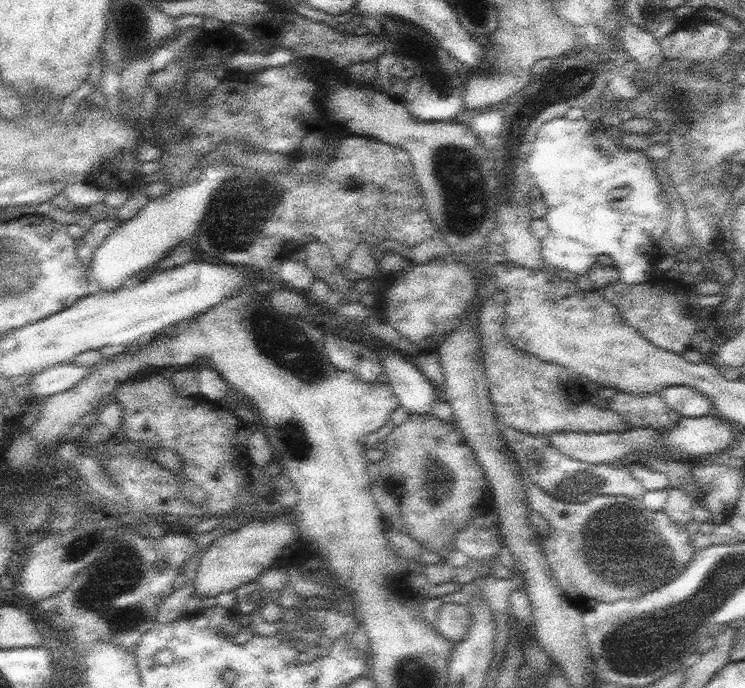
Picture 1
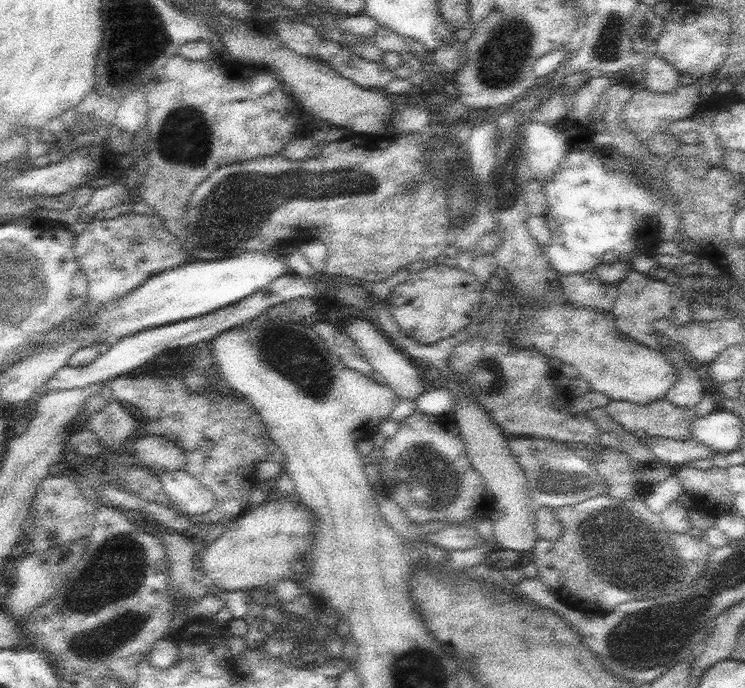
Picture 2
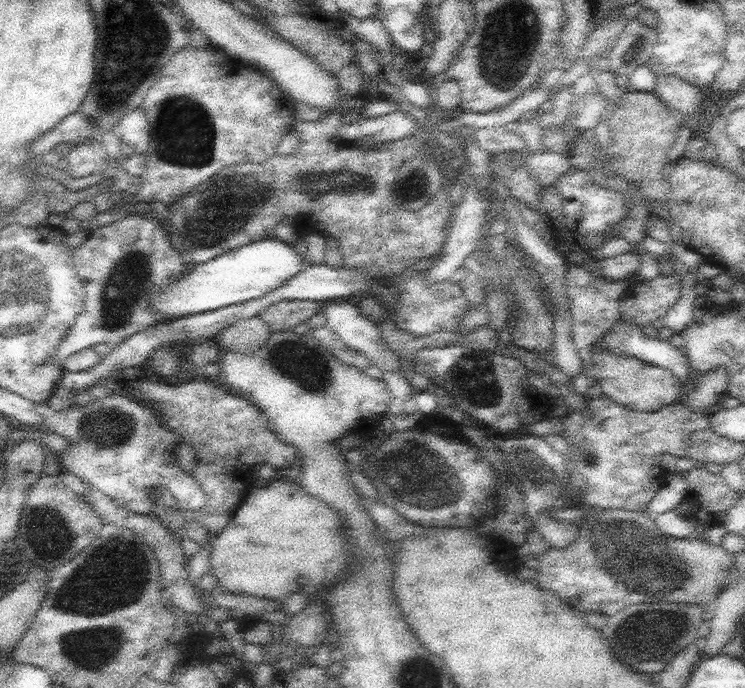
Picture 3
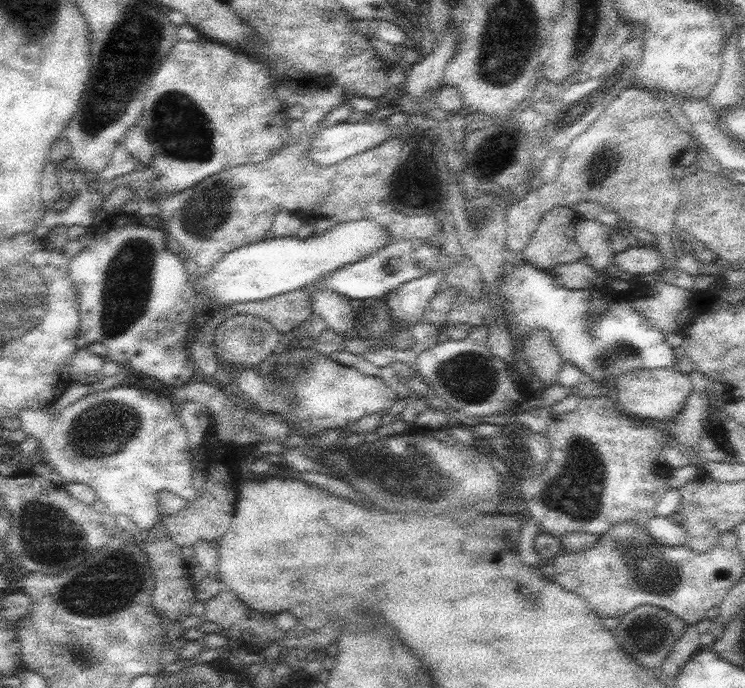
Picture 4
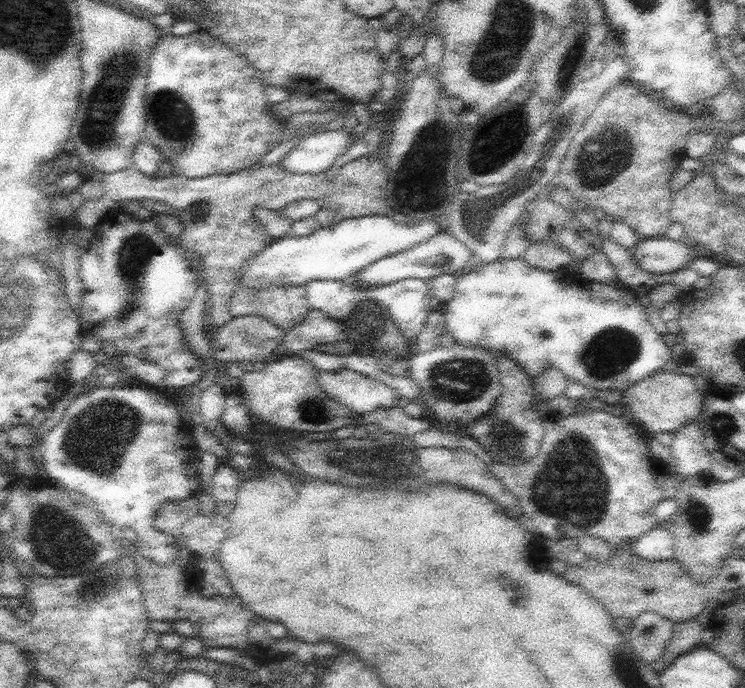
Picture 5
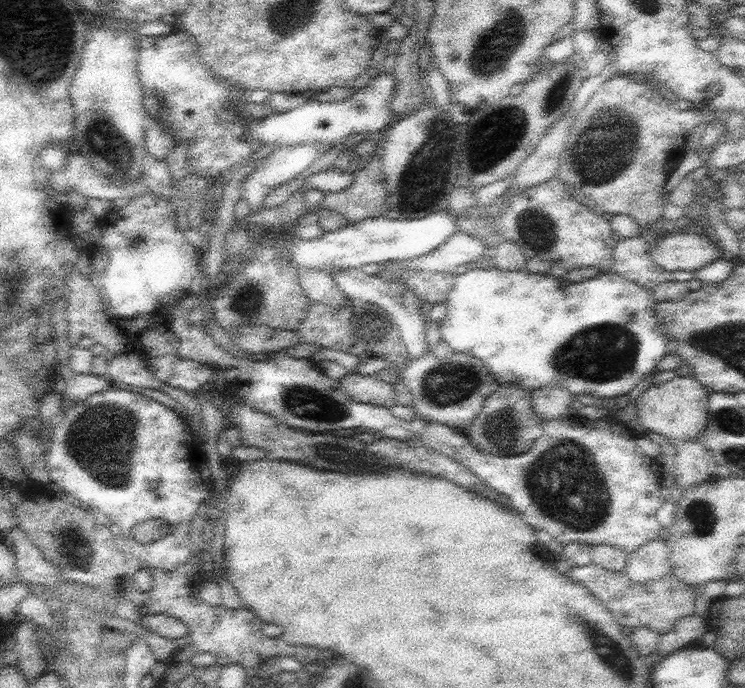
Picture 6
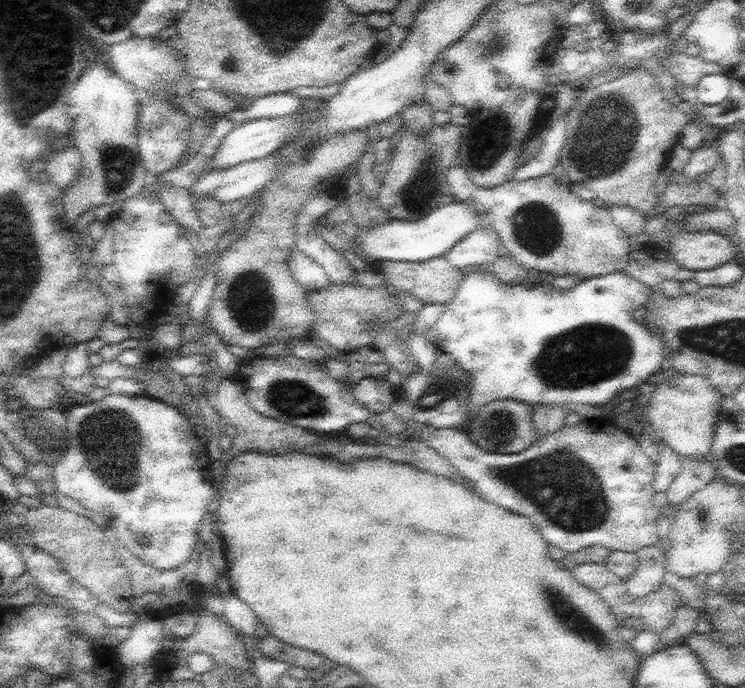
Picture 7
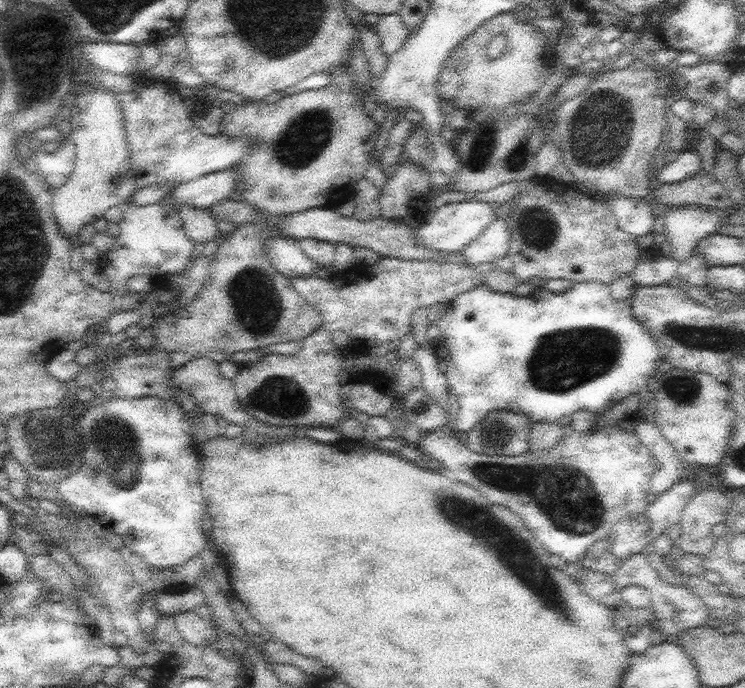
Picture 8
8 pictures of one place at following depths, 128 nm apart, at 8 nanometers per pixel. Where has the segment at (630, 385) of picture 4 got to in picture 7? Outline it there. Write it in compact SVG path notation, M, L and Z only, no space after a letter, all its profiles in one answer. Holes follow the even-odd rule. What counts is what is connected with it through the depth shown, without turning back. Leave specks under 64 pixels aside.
M680 374L668 378L662 384L654 386L644 419L680 456L712 456L714 429L718 421L718 411L722 405L722 394L708 382L708 378L698 375Z

